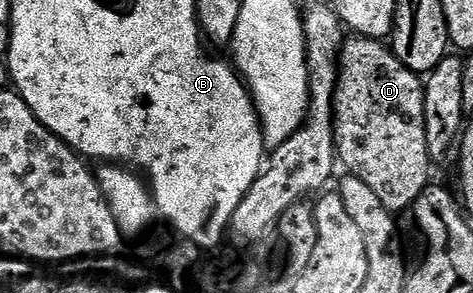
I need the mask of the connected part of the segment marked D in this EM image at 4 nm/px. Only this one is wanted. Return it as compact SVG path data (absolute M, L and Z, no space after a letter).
M351 35L344 40L343 48L339 55L339 86L335 89L335 152L344 170L350 176L362 179L377 194L377 199L381 199L381 203L391 214L399 215L399 213L406 214L421 195L421 191L425 191L427 186L432 184L431 166L433 166L433 160L429 153L429 146L426 143L426 91L424 78L409 67L405 67L405 63L397 60L394 52L388 46L386 49L383 45L386 44L374 37Z

